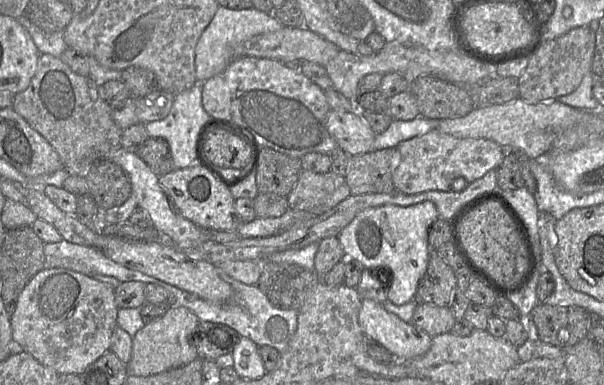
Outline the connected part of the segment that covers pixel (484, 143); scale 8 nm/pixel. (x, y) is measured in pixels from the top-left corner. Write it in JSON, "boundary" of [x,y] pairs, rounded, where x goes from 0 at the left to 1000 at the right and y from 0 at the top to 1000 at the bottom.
{"boundary":[[[725,335],[657,379],[661,423],[649,452],[654,494],[669,504],[704,496],[762,499],[813,439],[823,439],[838,387],[803,358],[757,358]]]}

